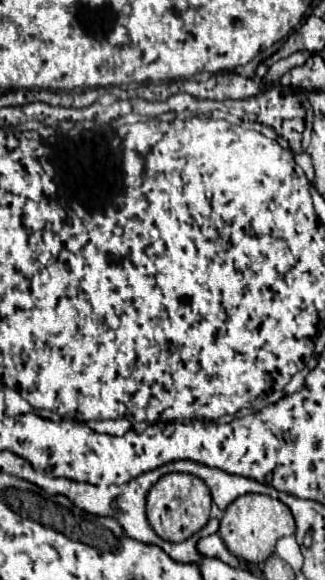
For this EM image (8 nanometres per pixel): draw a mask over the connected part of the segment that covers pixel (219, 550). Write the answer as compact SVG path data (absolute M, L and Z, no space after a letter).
M217 533L199 539L197 551L205 557L215 557L215 559L223 559L223 561L237 561L237 557L233 553L229 553L229 549L225 547L225 543L221 541L221 537Z

